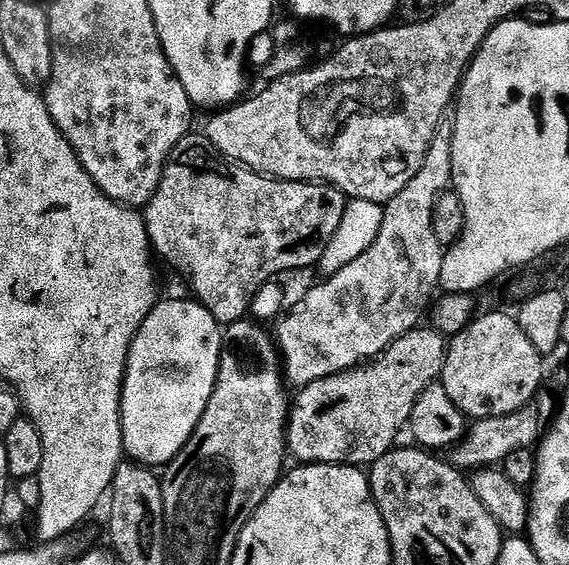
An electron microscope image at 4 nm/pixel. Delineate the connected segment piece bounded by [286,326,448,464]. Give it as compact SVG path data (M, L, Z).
M421 326L396 339L384 353L374 360L355 368L336 372L334 375L315 380L305 385L289 411L286 429L286 446L301 463L335 463L354 453L358 460L374 462L384 457L395 447L395 438L412 419L414 403L422 390L435 383L442 375L447 352L447 341L437 330Z

